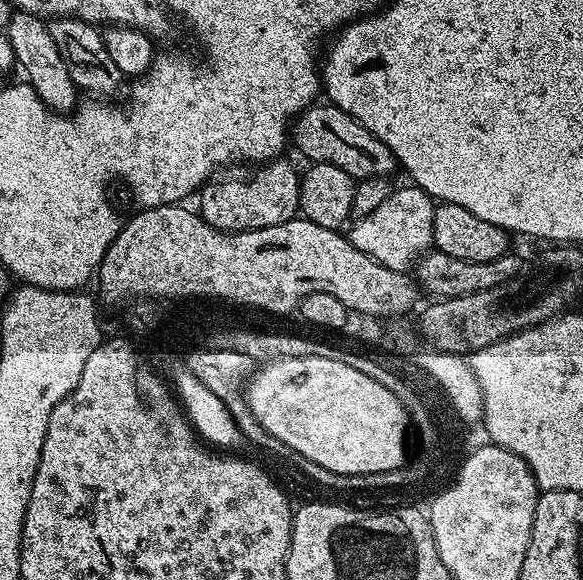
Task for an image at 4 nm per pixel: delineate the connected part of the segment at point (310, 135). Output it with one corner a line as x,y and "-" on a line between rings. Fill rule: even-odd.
325,104
326,106
311,105
308,109
297,115
294,126
294,138
292,134
292,142
298,145
298,150
304,157
310,158
311,163
327,162
336,168
340,168
344,172
348,172
351,178
361,180
364,178
385,178
391,177
390,173
396,170
396,163
393,152
388,148
388,144
384,144
376,136
372,136
372,132
368,132
368,128
361,126
356,119
348,116
348,112
344,112
338,106
333,104

